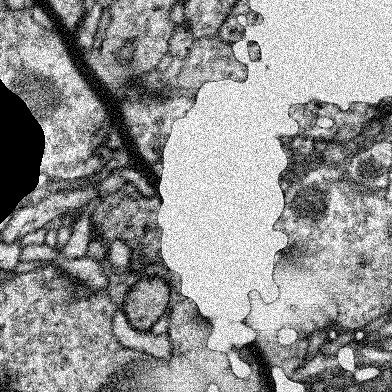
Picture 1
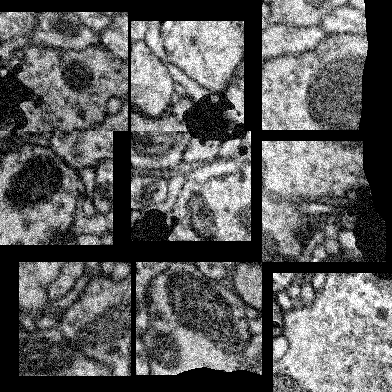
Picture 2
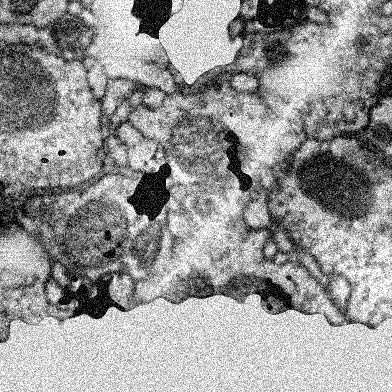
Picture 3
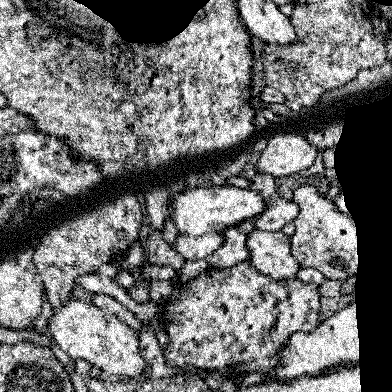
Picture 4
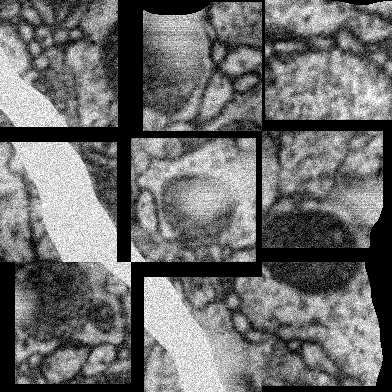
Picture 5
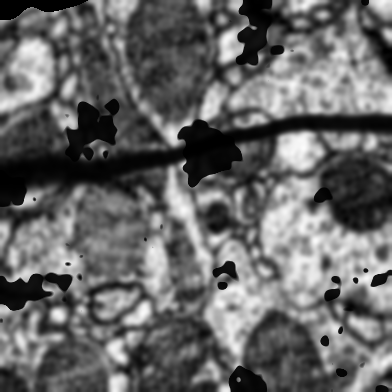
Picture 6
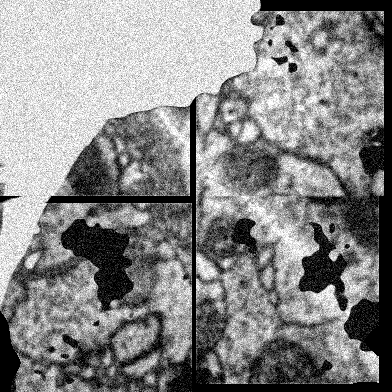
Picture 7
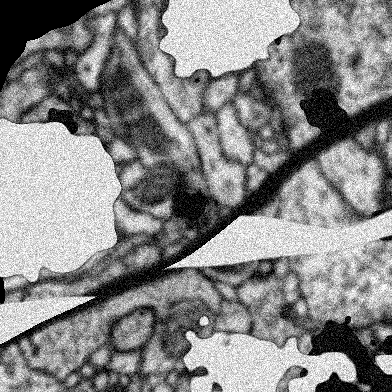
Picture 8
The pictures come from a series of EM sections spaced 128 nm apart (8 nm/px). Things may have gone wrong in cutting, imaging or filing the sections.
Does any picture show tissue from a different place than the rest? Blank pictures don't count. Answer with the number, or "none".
4

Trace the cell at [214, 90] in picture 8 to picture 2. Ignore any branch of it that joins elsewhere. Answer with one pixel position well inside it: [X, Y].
[55, 31]

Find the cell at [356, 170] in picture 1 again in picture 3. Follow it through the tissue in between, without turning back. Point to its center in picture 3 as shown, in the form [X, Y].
[389, 121]

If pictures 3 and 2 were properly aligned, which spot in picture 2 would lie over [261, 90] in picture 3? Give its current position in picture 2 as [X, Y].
[93, 110]

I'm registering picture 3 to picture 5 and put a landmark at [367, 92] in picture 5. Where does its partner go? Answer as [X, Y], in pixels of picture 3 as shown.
[387, 41]

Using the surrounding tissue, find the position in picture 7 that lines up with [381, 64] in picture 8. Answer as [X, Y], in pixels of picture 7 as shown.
[359, 71]

